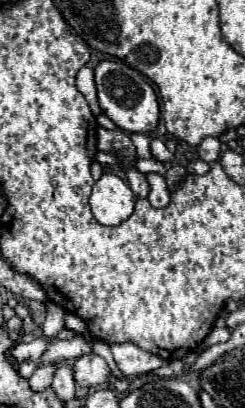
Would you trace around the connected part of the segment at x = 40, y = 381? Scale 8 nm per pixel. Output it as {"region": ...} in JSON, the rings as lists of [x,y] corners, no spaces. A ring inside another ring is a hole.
{"region":[[[47,365],[47,367],[37,367],[37,371],[31,375],[29,379],[29,385],[31,389],[35,391],[43,391],[45,387],[51,385],[51,379],[53,379],[53,373],[55,373],[55,365]]]}

